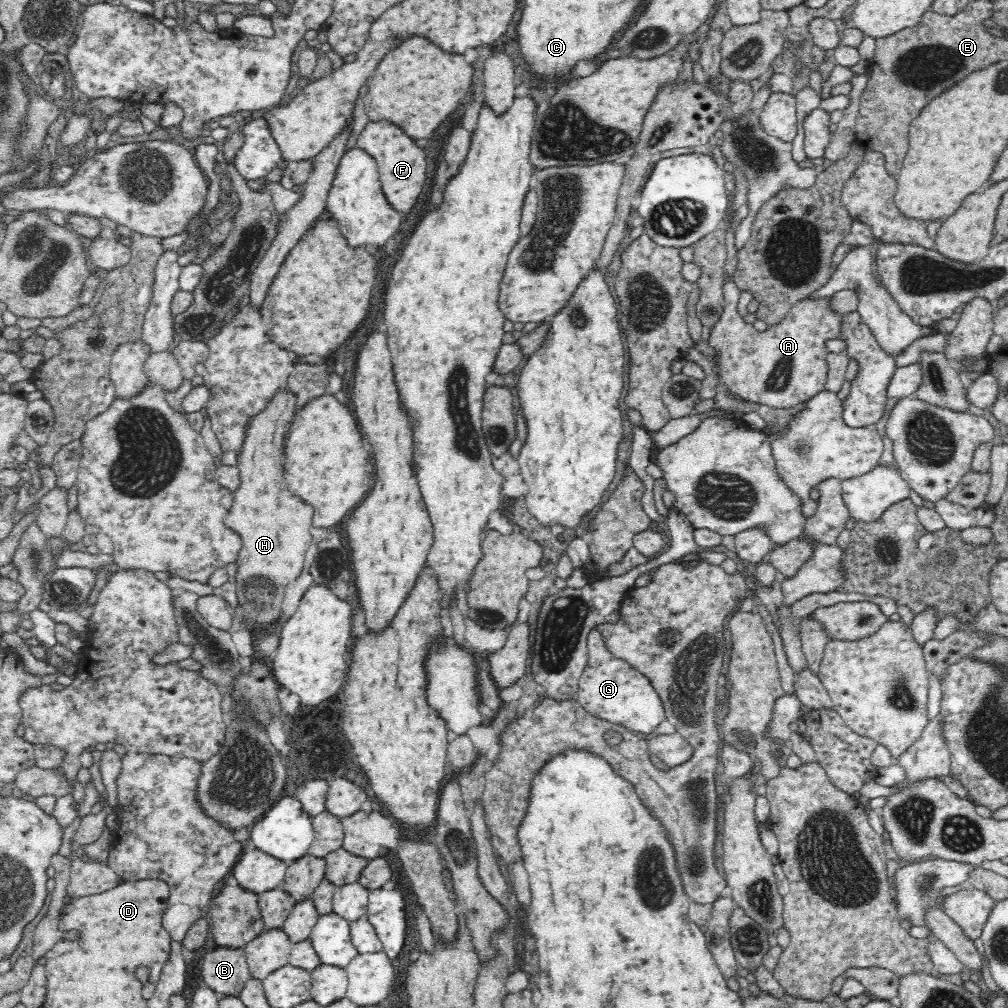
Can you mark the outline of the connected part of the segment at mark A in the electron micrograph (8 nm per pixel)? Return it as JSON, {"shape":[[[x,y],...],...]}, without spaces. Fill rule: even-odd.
{"shape":[[[733,282],[723,284],[724,312],[714,329],[711,329],[709,346],[714,348],[719,359],[719,373],[721,382],[728,388],[728,392],[743,401],[765,404],[772,408],[790,408],[798,403],[807,401],[819,392],[826,391],[829,364],[826,348],[828,340],[840,338],[843,315],[834,311],[832,300],[834,296],[808,298],[793,304],[786,316],[774,326],[768,327],[764,332],[758,332],[753,324],[746,322],[736,309],[740,300],[740,290]]]}

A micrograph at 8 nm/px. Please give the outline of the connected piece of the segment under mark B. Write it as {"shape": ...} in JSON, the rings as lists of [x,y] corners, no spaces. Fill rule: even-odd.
{"shape":[[[217,947],[201,958],[205,986],[210,987],[218,999],[230,996],[239,997],[242,988],[251,979],[251,972],[243,949]]]}

